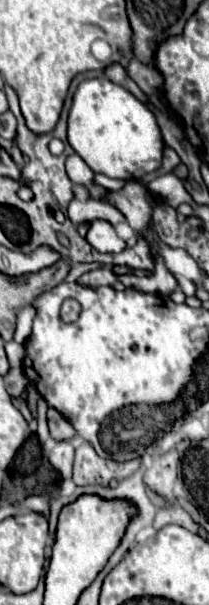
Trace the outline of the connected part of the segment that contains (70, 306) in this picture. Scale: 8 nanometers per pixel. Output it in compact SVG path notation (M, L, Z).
M67 299L67 301L63 303L63 307L61 307L61 319L67 321L67 323L77 321L79 313L81 313L81 305L79 305L75 299Z

